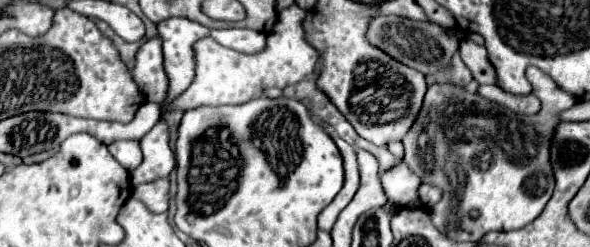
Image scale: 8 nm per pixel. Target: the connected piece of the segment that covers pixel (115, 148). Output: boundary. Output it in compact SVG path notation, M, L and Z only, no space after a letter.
M116 141L108 149L112 157L128 171L136 169L142 163L142 149L138 141Z

